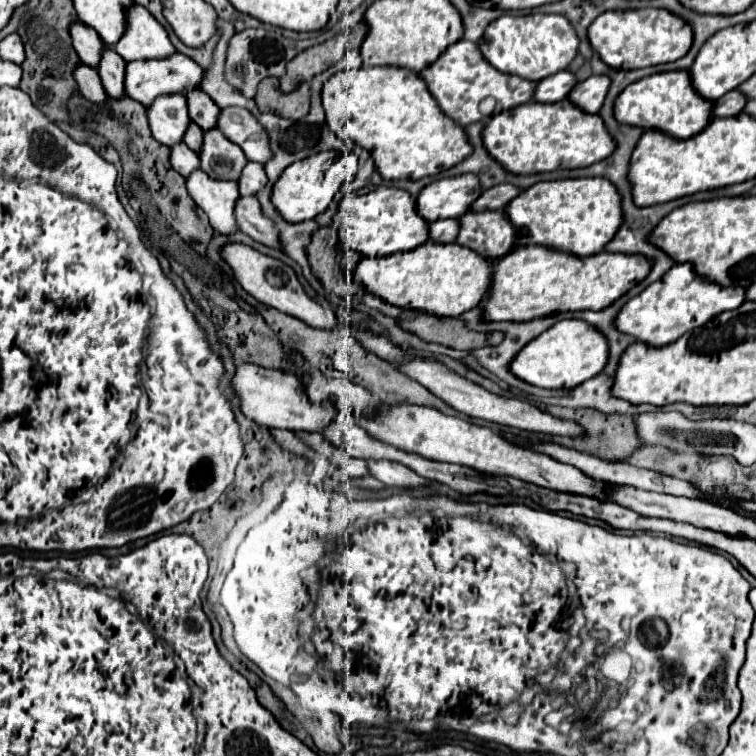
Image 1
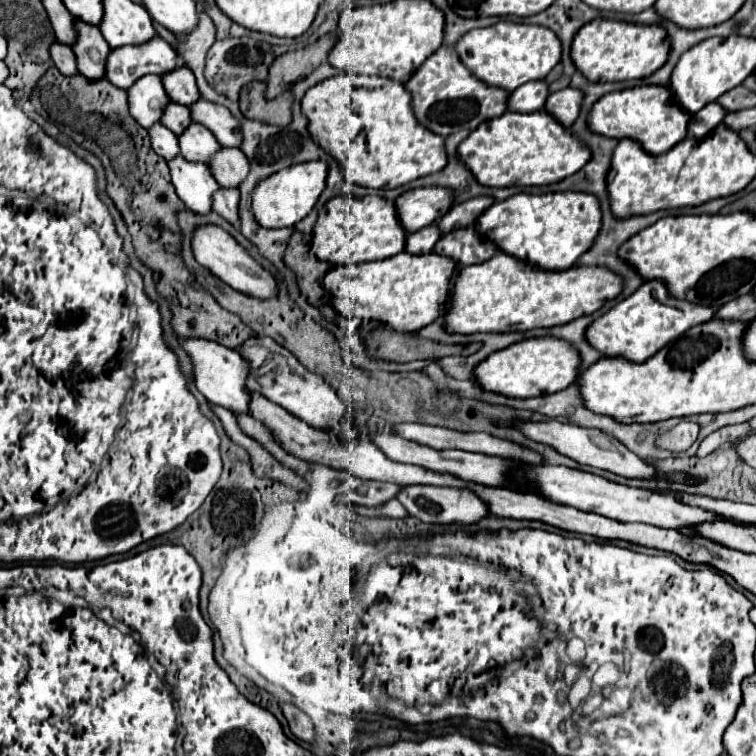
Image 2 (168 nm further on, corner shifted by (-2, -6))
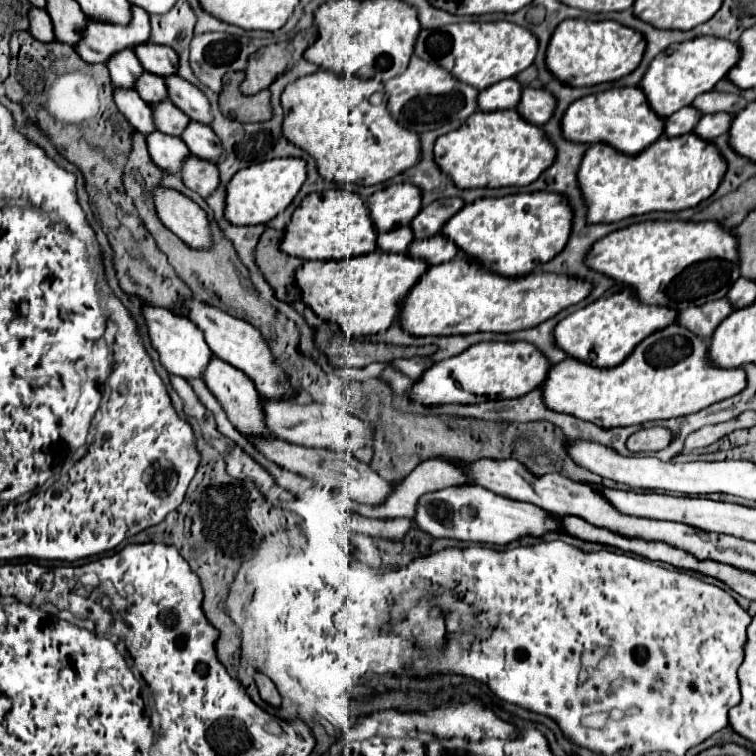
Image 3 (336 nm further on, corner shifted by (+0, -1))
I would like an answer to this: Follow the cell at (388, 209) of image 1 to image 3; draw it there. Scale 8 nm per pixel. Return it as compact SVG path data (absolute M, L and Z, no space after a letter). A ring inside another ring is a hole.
M345 189L311 193L295 209L281 249L303 260L341 260L377 251L377 227L373 227L367 203L361 195Z

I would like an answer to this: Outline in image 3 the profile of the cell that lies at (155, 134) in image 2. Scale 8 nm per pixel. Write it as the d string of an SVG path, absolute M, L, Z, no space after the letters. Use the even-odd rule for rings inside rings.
M115 89L115 103L119 111L129 119L129 123L135 127L135 131L143 135L151 135L157 131L151 115L151 107L137 95L137 91L123 91Z

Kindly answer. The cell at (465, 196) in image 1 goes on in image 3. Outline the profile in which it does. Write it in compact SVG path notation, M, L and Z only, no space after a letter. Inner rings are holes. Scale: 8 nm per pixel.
M409 183L389 185L367 199L369 213L377 231L391 231L393 227L409 225L421 211L421 191Z

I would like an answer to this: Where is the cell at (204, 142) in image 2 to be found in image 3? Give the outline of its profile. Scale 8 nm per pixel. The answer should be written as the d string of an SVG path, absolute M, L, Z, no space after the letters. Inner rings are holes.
M171 101L157 103L151 109L153 109L155 125L159 131L173 137L181 137L181 131L185 131L185 123L189 123L187 115L181 109L177 109Z

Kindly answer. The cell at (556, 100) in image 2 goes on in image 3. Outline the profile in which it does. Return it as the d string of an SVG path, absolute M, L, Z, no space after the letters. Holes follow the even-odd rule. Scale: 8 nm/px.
M525 87L517 111L521 111L521 115L529 119L529 123L537 123L543 127L553 117L555 107L557 107L557 99L551 91Z

